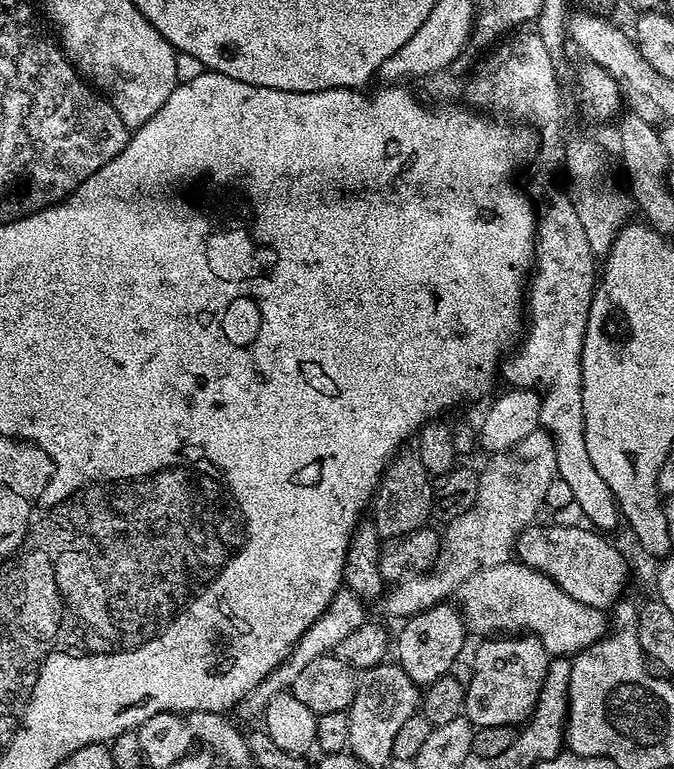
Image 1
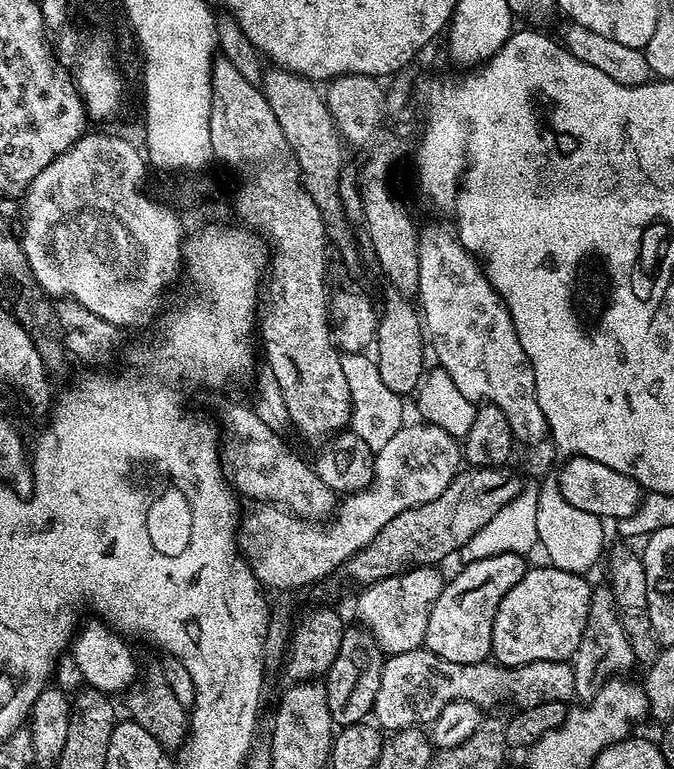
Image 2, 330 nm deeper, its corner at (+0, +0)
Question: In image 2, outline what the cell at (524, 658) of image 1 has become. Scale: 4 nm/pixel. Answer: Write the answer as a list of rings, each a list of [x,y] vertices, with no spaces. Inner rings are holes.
[[[555,566],[548,568],[529,567],[524,577],[502,598],[496,611],[492,627],[492,656],[495,663],[506,668],[520,668],[539,660],[568,662],[573,659],[582,640],[587,622],[588,607],[591,605],[593,585],[588,585],[583,575],[576,575]]]

